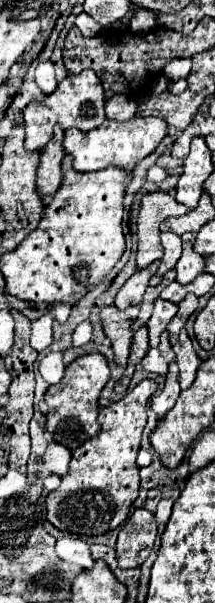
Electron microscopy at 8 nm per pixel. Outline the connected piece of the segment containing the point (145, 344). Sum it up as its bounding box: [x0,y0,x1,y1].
[129,326,149,366]

